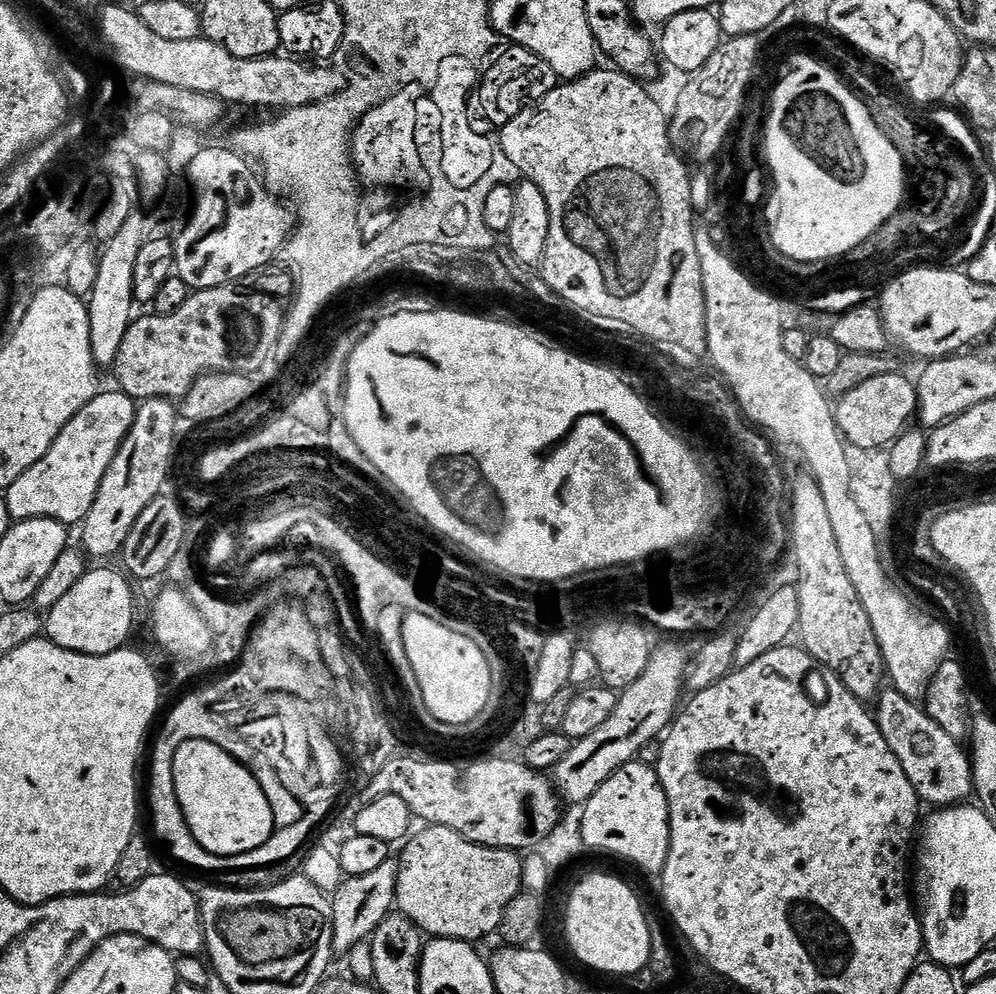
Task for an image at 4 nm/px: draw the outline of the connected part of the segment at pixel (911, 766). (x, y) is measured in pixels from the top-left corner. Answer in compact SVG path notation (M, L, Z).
M888 686L874 701L874 715L882 738L886 738L886 746L890 746L890 750L894 750L894 758L902 762L906 778L910 778L925 805L960 806L967 801L964 800L967 796L973 795L969 753L965 749L963 752L961 741L950 738L950 734L946 734L946 730L942 730L942 726L938 726L938 722L934 722L934 718L930 718L917 701L908 700Z

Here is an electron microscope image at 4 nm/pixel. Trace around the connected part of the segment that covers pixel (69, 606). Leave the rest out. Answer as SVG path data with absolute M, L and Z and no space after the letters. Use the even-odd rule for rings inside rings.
M108 566L96 567L58 601L58 606L46 613L47 639L66 650L87 656L110 654L125 647L132 632L132 619L136 616L129 577L123 571L104 568Z

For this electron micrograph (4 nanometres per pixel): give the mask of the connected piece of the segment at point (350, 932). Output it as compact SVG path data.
M389 858L378 866L378 870L373 870L371 874L362 874L345 879L344 885L337 892L331 893L332 902L332 946L337 953L347 954L354 946L365 943L375 932L387 916L393 911L396 902L396 883L398 882L399 863L395 859Z

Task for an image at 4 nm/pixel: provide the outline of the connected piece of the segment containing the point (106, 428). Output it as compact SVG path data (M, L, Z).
M101 391L54 438L50 450L26 474L22 474L6 490L8 514L13 521L50 518L65 526L79 525L86 518L102 478L114 462L114 454L122 446L126 434L136 417L137 401L125 392Z

